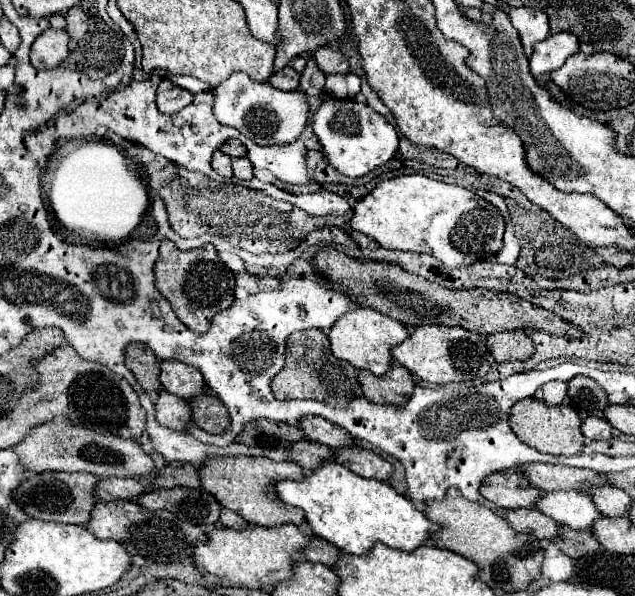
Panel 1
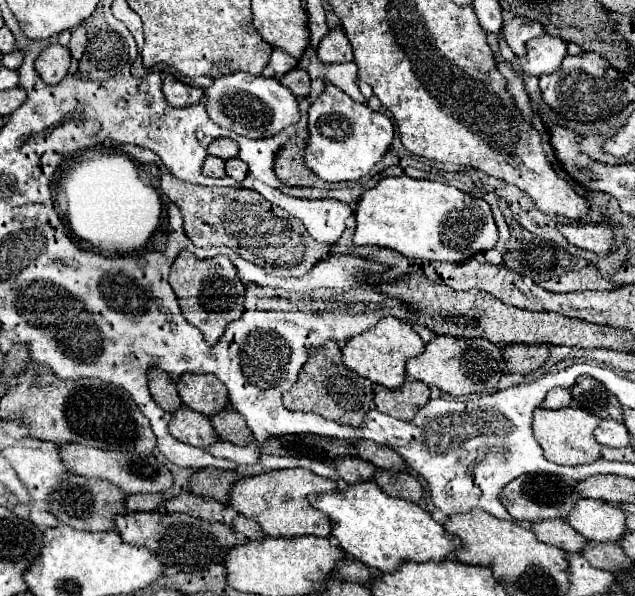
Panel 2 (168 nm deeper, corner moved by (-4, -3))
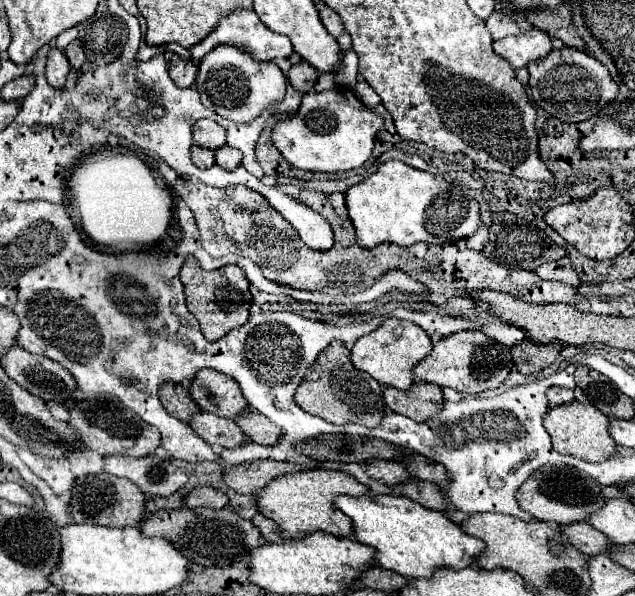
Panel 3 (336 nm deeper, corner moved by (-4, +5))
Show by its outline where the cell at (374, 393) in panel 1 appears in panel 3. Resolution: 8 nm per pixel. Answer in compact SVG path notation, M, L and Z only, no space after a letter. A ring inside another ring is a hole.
M416 382L406 392L396 388L384 388L384 400L386 406L392 408L396 414L408 416L414 422L426 422L428 418L436 416L444 406L442 388L426 382Z

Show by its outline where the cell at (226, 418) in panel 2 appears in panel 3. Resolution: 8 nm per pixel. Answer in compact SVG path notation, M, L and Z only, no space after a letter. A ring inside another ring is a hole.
M248 410L244 416L236 418L236 424L244 430L250 442L266 444L266 446L274 446L280 442L280 436L282 436L280 428L276 428L266 416L260 416L258 412Z

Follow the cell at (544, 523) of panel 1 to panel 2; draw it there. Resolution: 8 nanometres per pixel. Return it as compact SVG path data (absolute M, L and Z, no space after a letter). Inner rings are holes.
M566 520L532 522L532 532L540 542L558 546L564 552L580 552L586 544L586 538L580 536Z

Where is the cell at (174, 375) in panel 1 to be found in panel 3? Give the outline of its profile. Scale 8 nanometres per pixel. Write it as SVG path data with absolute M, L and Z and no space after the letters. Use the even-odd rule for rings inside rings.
M204 368L194 376L190 396L200 410L222 418L236 418L248 408L236 380L210 368Z

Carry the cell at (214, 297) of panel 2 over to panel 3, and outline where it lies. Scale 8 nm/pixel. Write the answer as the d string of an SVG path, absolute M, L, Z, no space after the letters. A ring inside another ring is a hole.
M188 258L186 264L180 270L180 280L186 288L186 302L190 312L196 316L200 322L202 334L206 340L216 342L220 340L226 332L242 326L248 322L250 316L250 304L252 304L252 294L248 290L250 282L246 280L242 268L230 264L212 272L206 272L198 266L196 258Z

